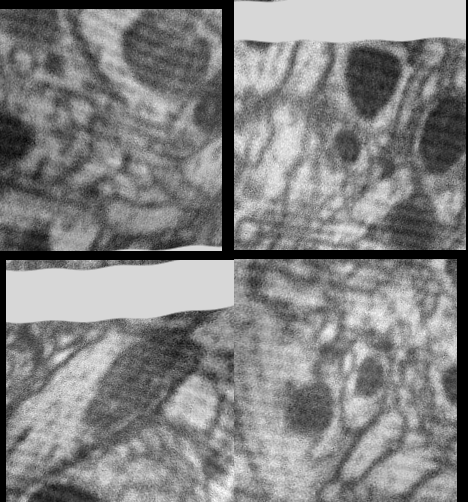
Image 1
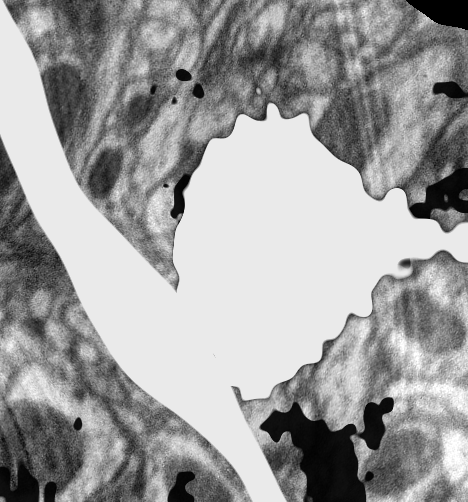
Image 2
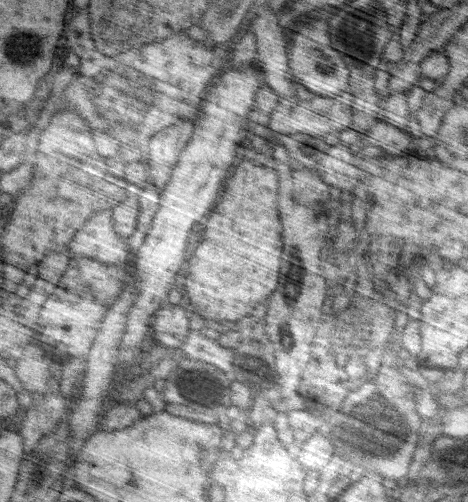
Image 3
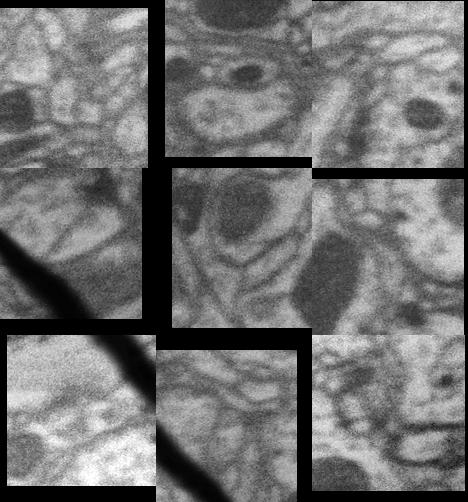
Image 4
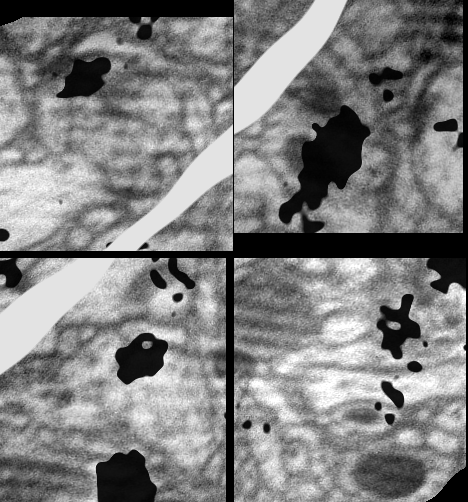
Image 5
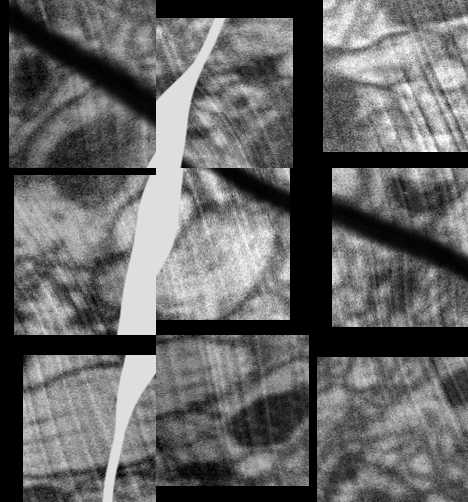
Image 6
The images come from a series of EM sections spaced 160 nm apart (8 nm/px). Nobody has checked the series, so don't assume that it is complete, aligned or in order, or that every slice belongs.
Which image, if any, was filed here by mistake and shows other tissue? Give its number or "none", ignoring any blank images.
3

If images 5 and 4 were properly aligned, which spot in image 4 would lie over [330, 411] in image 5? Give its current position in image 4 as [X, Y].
[233, 79]

